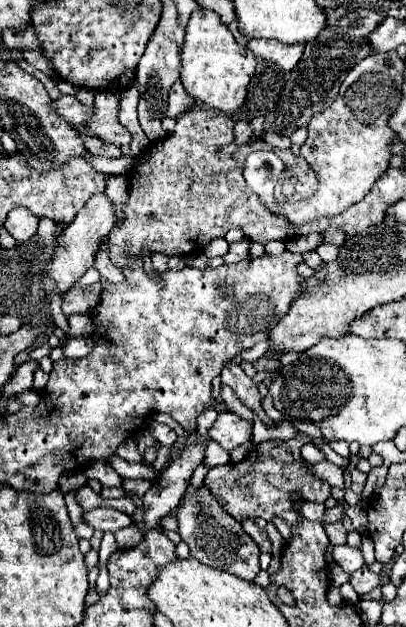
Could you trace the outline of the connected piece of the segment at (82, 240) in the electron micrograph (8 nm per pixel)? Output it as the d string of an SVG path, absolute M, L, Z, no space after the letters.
M99 193L99 195L91 195L89 201L85 203L85 207L77 213L75 221L69 223L61 237L57 239L57 247L55 247L55 253L53 253L53 259L47 267L47 273L55 279L57 287L61 293L65 293L93 263L95 263L95 253L97 253L97 245L101 241L101 237L105 237L113 225L117 221L117 215L115 215L115 207L111 207L109 199L105 193Z

